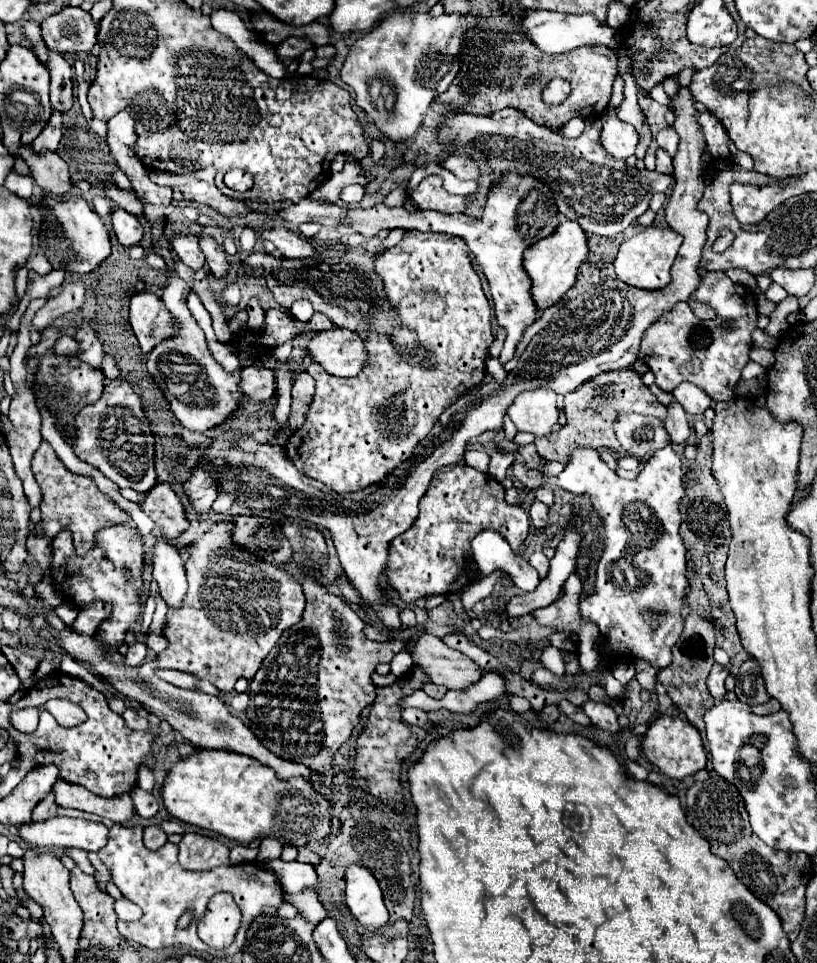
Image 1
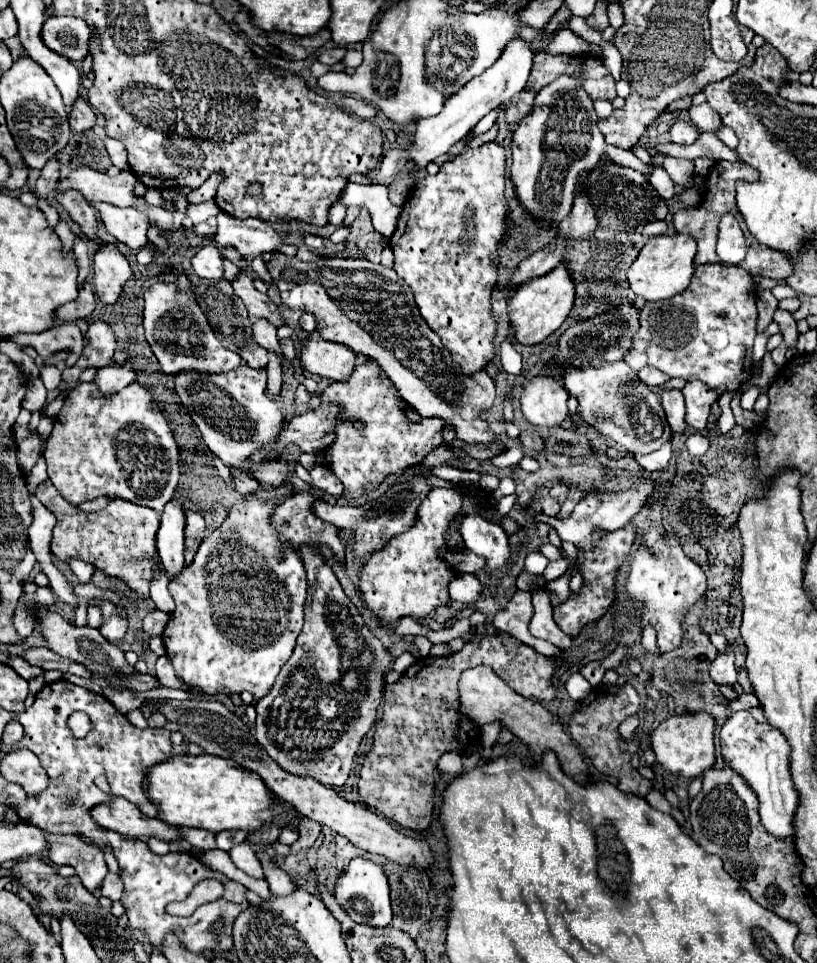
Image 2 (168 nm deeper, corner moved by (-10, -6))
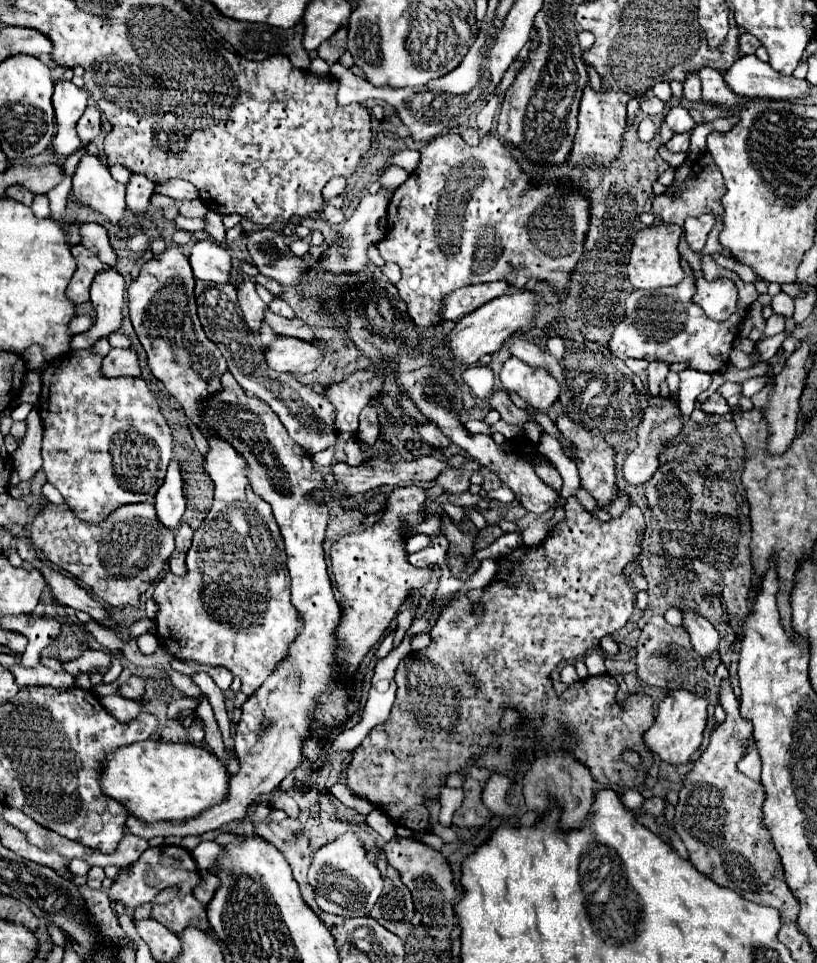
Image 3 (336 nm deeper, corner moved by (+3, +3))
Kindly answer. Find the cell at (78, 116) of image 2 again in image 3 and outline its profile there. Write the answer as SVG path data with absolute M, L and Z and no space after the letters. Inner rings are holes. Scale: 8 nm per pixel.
M89 105L77 123L77 133L83 143L93 141L101 131L101 111L97 105Z

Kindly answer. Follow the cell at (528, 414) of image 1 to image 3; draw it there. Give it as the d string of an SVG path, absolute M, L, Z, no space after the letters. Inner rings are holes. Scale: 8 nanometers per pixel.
M517 357L507 359L501 369L501 381L507 391L517 393L537 411L547 411L559 397L559 383L547 369L529 367Z

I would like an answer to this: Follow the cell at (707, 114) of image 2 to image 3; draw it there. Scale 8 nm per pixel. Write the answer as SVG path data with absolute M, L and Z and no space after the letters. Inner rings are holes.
M687 73L685 81L683 81L683 87L685 87L685 97L687 97L689 101L699 101L699 99L701 99L699 73Z

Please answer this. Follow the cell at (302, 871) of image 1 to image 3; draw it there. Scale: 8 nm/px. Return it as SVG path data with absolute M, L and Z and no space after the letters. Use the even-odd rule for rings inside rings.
M203 841L191 851L191 857L197 863L197 869L205 871L209 863L215 861L215 857L219 857L219 851L221 851L221 845L217 845L215 841Z

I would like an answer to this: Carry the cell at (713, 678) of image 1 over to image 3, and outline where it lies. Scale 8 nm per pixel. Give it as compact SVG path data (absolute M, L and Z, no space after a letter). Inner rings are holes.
M681 607L681 613L683 613L683 627L691 637L691 643L695 647L695 651L701 657L711 655L719 645L719 633L715 631L715 627L705 617L697 615L691 609Z

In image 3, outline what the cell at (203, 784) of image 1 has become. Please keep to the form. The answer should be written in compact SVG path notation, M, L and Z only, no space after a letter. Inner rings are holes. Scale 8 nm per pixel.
M153 739L131 743L109 753L99 781L105 797L119 801L129 815L147 823L197 817L201 811L223 803L229 787L229 775L223 763L209 751L187 743Z

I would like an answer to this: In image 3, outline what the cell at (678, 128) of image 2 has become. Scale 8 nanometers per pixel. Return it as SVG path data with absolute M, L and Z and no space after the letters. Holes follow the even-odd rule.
M673 107L667 115L665 115L665 123L675 131L675 133L685 133L691 131L695 127L695 121L691 119L689 111L685 107Z

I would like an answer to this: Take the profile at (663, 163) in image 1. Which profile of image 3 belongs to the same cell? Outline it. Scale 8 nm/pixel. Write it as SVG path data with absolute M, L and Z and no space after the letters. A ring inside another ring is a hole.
M687 131L687 133L677 133L671 141L665 143L665 147L667 147L671 153L677 153L677 151L687 153L687 151L689 151L689 139L691 139L691 131Z

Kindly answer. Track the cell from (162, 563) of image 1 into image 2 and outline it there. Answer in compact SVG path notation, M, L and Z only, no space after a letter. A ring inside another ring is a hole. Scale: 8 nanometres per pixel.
M176 496L162 512L162 524L156 534L160 562L170 578L176 578L186 566L184 562L184 506L182 496Z

